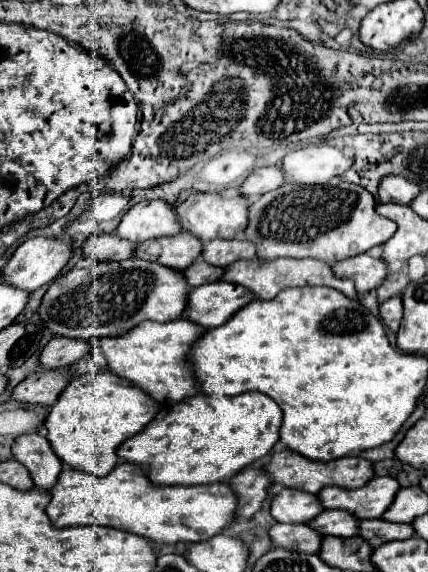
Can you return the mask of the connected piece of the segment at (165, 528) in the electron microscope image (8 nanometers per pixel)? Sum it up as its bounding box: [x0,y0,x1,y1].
[47,462,237,544]

